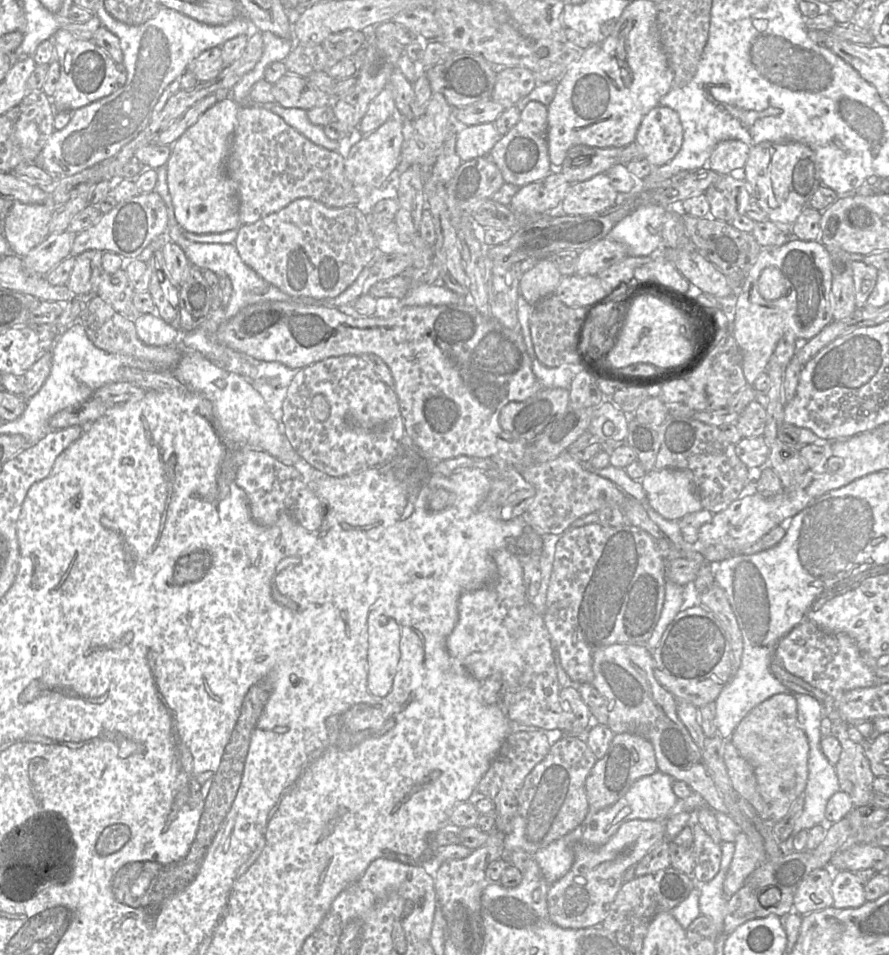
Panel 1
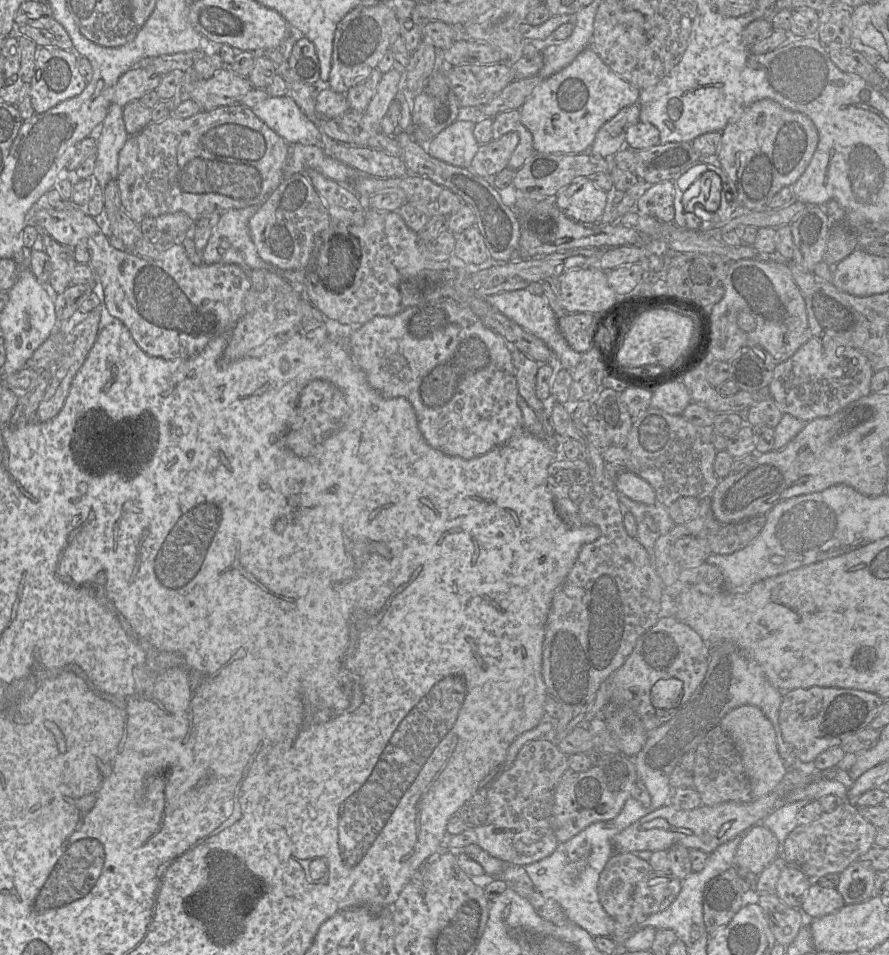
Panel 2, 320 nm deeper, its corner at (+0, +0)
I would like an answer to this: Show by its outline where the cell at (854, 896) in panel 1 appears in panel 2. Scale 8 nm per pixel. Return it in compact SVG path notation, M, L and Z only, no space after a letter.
M813 884L809 887L800 907L807 919L815 919L837 911L845 901L836 888Z

